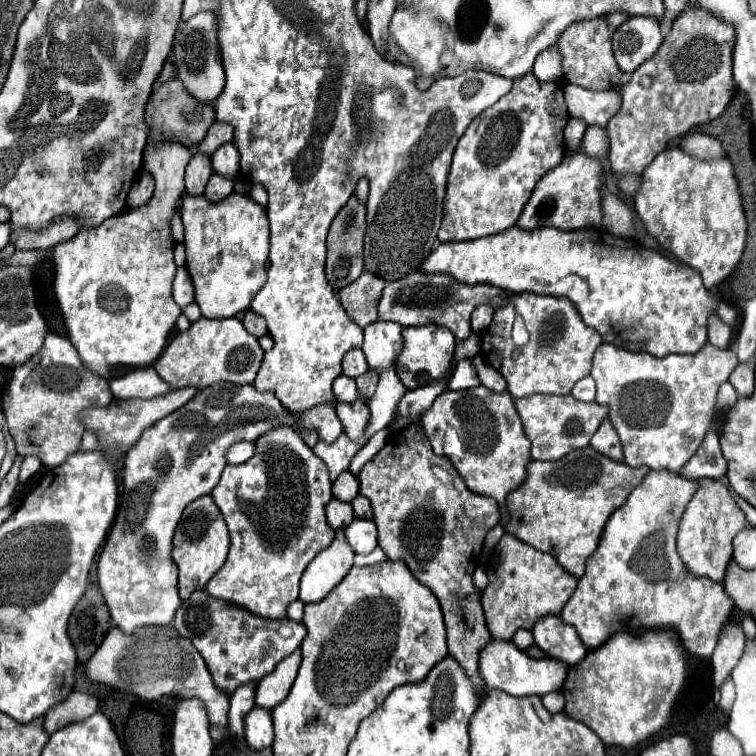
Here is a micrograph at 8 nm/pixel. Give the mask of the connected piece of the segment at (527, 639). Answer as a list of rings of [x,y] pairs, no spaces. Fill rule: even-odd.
[[[520,629],[516,635],[514,635],[514,645],[518,647],[518,649],[522,649],[522,651],[526,651],[530,645],[532,645],[532,637],[530,637],[530,631],[526,631],[526,629]]]

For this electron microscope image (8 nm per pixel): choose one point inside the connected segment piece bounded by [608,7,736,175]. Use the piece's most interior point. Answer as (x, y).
(687, 82)

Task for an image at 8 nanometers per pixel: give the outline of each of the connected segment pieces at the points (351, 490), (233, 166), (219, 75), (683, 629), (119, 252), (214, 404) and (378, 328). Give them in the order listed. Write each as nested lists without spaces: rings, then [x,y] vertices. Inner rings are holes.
[[[344,471],[332,483],[332,495],[334,495],[334,499],[340,499],[340,501],[350,503],[358,495],[358,479],[350,471]]]
[[[224,143],[220,149],[212,153],[212,171],[222,177],[236,179],[240,173],[240,155],[232,143]]]
[[[202,11],[192,19],[184,21],[182,31],[176,35],[174,45],[176,65],[178,65],[178,79],[186,85],[188,93],[200,101],[214,101],[224,89],[224,69],[220,61],[220,43],[218,43],[218,25],[214,11]]]
[[[650,471],[646,479],[628,495],[626,503],[616,509],[598,543],[598,549],[586,561],[586,573],[578,579],[578,587],[564,605],[560,617],[570,623],[582,643],[588,649],[600,647],[612,633],[634,631],[634,629],[672,629],[680,637],[684,651],[692,657],[710,657],[714,653],[720,629],[724,627],[734,603],[724,593],[724,587],[708,577],[694,577],[686,573],[676,553],[676,531],[678,519],[696,491],[696,481],[686,481],[672,471]]]
[[[152,143],[144,153],[144,169],[150,171],[156,179],[152,201],[148,201],[148,205],[142,205],[140,209],[126,209],[110,217],[108,221],[102,221],[100,225],[96,225],[96,229],[80,229],[74,239],[52,247],[54,293],[64,317],[68,339],[76,347],[82,365],[104,379],[110,377],[110,369],[114,365],[152,365],[162,353],[168,333],[182,313],[172,299],[176,265],[172,255],[174,239],[170,231],[170,221],[176,213],[178,201],[184,195],[184,169],[190,157],[190,149],[180,143]]]
[[[216,383],[198,391],[196,397],[192,397],[192,401],[188,401],[184,407],[176,409],[174,413],[146,429],[142,439],[126,453],[122,475],[122,507],[98,559],[98,585],[110,609],[112,625],[120,627],[124,633],[132,633],[138,627],[172,623],[174,613],[180,607],[180,595],[176,589],[178,567],[172,559],[172,535],[184,507],[198,495],[206,495],[216,487],[222,469],[226,467],[224,453],[230,445],[242,439],[256,441],[260,433],[266,433],[278,425],[290,425],[296,429],[296,423],[300,419],[304,427],[318,429],[320,439],[326,443],[332,443],[342,433],[342,423],[336,417],[336,411],[328,405],[314,407],[302,417],[294,417],[280,405],[280,401],[272,393],[260,393],[254,389],[254,385],[238,387],[234,383]]]
[[[372,321],[372,325],[364,327],[364,345],[362,351],[366,355],[370,369],[386,369],[388,365],[394,365],[394,359],[402,351],[402,327],[392,321]]]

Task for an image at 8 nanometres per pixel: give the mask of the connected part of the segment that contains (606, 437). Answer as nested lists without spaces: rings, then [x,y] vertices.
[[[608,419],[602,421],[602,425],[598,427],[598,431],[594,433],[590,447],[596,449],[598,453],[602,453],[604,457],[612,459],[612,461],[622,461],[622,447],[620,447],[620,439],[616,435],[616,431],[612,429],[612,423]]]

